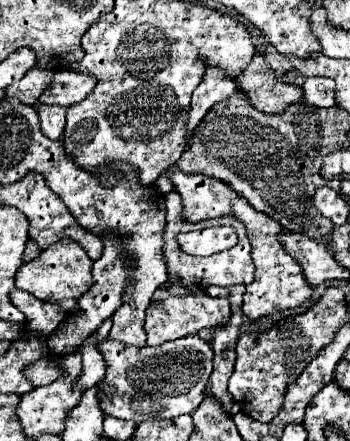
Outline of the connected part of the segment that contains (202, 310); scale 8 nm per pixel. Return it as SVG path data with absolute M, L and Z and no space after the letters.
M160 290L158 294L153 294L152 304L146 310L144 326L147 335L146 343L152 347L160 346L162 342L194 334L200 328L212 328L212 326L224 324L228 318L230 318L230 304L228 304L226 298L212 298L206 292L184 294L184 296L170 296L170 294Z

